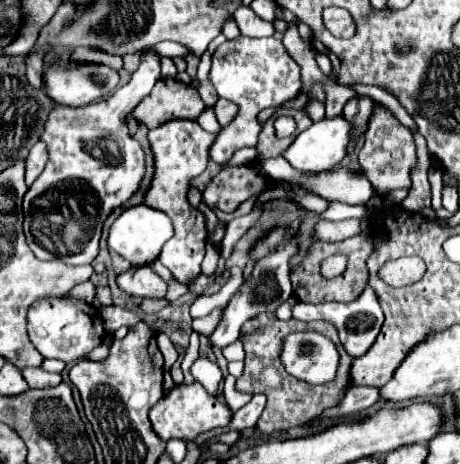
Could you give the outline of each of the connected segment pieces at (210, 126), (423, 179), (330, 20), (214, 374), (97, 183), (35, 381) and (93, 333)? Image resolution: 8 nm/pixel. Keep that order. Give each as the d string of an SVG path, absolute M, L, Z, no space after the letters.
M206 107L196 121L198 121L198 123L202 125L202 129L206 129L206 131L218 131L218 129L220 129L220 125L218 125L218 121L216 121L216 117L214 117L214 109L212 109L212 107Z
M412 129L412 137L416 143L416 165L410 169L412 185L408 187L408 197L402 201L402 207L430 207L431 187L428 181L428 167L430 167L430 153L426 147L426 139Z
M326 7L322 11L322 17L324 21L328 23L328 31L332 31L336 37L352 37L354 35L354 23L352 23L352 17L346 9L340 9L340 7Z
M198 359L192 369L190 369L192 377L196 381L200 381L204 385L204 389L210 393L210 395L218 396L218 385L222 381L222 371L218 369L218 365L210 359Z
M144 51L140 67L132 73L132 79L120 87L108 99L86 107L56 107L42 133L42 141L48 143L48 163L44 173L32 183L24 195L24 233L26 243L34 255L42 261L60 259L66 265L86 265L98 255L98 241L102 235L102 223L110 211L132 197L144 175L144 151L138 141L128 135L126 115L150 93L154 83L160 79L160 61L152 51Z
M24 367L22 369L22 377L26 379L26 383L32 389L46 389L46 387L54 387L62 381L62 377L58 373L46 373L40 367Z
M56 297L50 301L38 301L28 309L28 337L42 357L60 359L64 363L78 361L102 343L104 333L106 329L102 325L102 315L94 305L84 301Z

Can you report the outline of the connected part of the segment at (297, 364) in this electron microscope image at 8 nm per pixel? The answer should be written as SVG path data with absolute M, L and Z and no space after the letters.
M294 333L284 341L282 363L296 379L306 383L328 383L336 375L338 351L324 335Z

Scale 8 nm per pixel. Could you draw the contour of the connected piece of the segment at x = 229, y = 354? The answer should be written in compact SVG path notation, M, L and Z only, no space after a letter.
M236 341L234 345L228 345L228 349L222 351L222 353L228 361L242 361L244 359L244 347L242 347L240 341Z

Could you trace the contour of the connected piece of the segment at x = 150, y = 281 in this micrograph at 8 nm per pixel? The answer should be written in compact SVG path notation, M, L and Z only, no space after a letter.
M130 267L116 275L118 287L132 297L164 297L166 283L150 267Z

